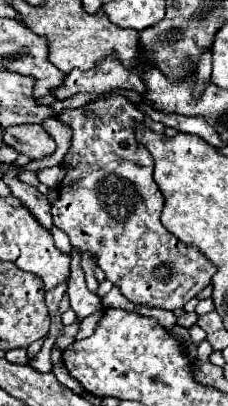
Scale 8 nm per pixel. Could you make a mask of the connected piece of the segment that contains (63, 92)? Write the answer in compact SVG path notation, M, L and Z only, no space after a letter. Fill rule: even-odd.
M106 57L97 62L94 69L74 69L64 77L64 85L54 91L58 99L72 97L74 93L110 93L114 89L132 89L144 93L146 85L138 71L122 67L116 57Z

